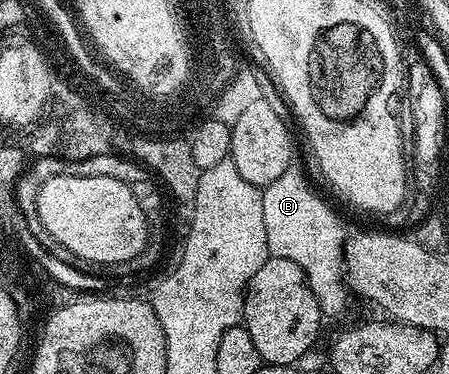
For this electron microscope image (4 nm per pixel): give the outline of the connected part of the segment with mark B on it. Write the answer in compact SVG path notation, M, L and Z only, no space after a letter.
M291 166L276 178L266 188L262 189L262 201L264 202L264 230L270 256L288 258L288 262L296 262L300 270L304 270L308 286L312 294L316 294L316 302L320 306L323 317L338 316L346 308L346 296L348 297L348 285L346 282L346 270L344 267L344 249L348 239L348 231L342 225L342 220L310 189L304 173L298 166Z

